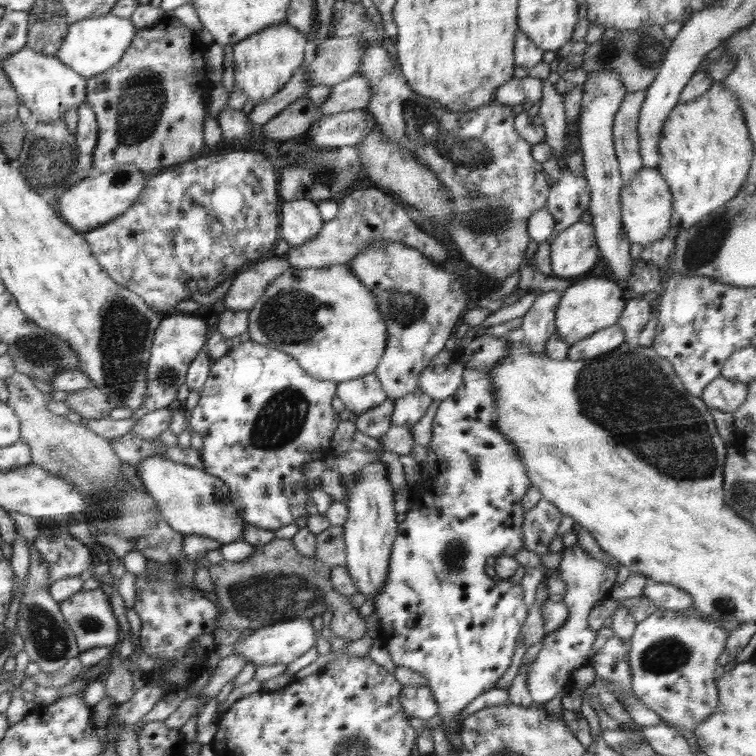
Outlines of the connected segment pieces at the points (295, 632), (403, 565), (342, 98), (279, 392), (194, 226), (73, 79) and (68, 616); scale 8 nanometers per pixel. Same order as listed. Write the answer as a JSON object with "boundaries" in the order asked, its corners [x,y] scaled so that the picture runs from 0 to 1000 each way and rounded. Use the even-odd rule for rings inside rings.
{"boundaries":[[[[393,817],[378,823],[366,823],[360,828],[335,832],[335,837],[324,845],[315,847],[310,854],[310,865],[323,866],[325,876],[339,878],[339,884],[357,878],[382,880],[392,870],[397,870],[399,865],[405,865],[407,860],[413,860],[418,854],[422,843],[418,841],[413,820]]],[[[615,487],[614,497],[611,497],[611,508],[603,516],[603,521],[598,521],[595,526],[583,530],[577,549],[573,554],[571,581],[567,586],[569,597],[575,598],[579,610],[579,626],[573,634],[561,634],[566,640],[566,655],[561,663],[554,664],[544,671],[537,679],[537,685],[526,692],[526,704],[520,717],[516,733],[516,749],[513,749],[513,767],[508,772],[508,778],[503,778],[503,786],[495,791],[496,810],[503,817],[504,831],[511,833],[513,839],[513,849],[511,852],[521,852],[521,854],[509,854],[522,878],[522,884],[542,884],[548,889],[553,889],[566,899],[566,910],[573,917],[573,923],[579,929],[581,946],[585,954],[598,960],[597,966],[602,972],[608,968],[608,960],[604,955],[604,946],[622,930],[634,922],[635,918],[656,909],[656,905],[667,889],[675,884],[677,878],[677,868],[680,868],[683,844],[685,844],[690,827],[696,821],[701,802],[692,795],[692,782],[689,772],[680,772],[673,766],[648,765],[640,751],[643,751],[643,741],[648,735],[661,737],[664,733],[680,737],[683,730],[693,728],[693,713],[690,713],[690,690],[693,690],[693,671],[690,671],[690,659],[696,651],[704,644],[698,623],[693,622],[693,612],[685,602],[685,594],[677,583],[672,583],[667,578],[667,573],[656,567],[656,522],[653,522],[653,509],[648,504],[648,496],[640,491],[624,489]]],[[[471,97],[468,101],[439,114],[437,127],[426,140],[421,140],[421,155],[462,146],[484,144],[489,131],[489,112],[487,102],[481,97]]],[[[329,450],[319,454],[315,460],[306,462],[296,472],[279,480],[279,491],[275,500],[270,505],[267,516],[263,519],[263,530],[249,546],[247,566],[253,571],[262,571],[267,577],[269,591],[266,598],[267,614],[270,614],[270,624],[280,627],[280,630],[291,632],[298,638],[298,643],[303,647],[304,661],[310,665],[315,679],[323,690],[328,694],[347,697],[358,702],[364,702],[372,696],[392,692],[394,685],[407,681],[407,642],[399,619],[403,614],[413,611],[413,608],[430,608],[440,599],[437,591],[437,585],[442,574],[442,569],[450,561],[450,552],[439,538],[439,529],[444,524],[446,505],[434,504],[429,501],[415,500],[411,495],[397,487],[394,478],[389,472],[372,466],[347,458],[341,452]]],[[[310,198],[296,205],[286,202],[286,205],[263,208],[237,220],[228,220],[205,228],[175,275],[171,275],[165,283],[161,283],[151,292],[144,292],[142,296],[119,304],[111,310],[111,316],[115,319],[119,332],[131,347],[132,353],[142,360],[151,373],[180,388],[187,396],[190,396],[198,409],[206,413],[221,411],[231,406],[239,397],[251,397],[254,378],[262,381],[266,388],[278,388],[313,356],[317,356],[321,351],[325,352],[331,345],[343,343],[364,325],[365,320],[370,319],[373,263],[368,257],[368,241],[369,233],[364,230],[354,205],[345,200]]],[[[32,60],[16,74],[5,77],[1,87],[30,131],[32,140],[44,149],[44,163],[79,160],[85,148],[103,146],[103,140],[115,132],[115,103],[95,93],[89,83],[79,82],[71,73],[56,71]]],[[[142,778],[106,780],[93,791],[82,794],[78,798],[78,806],[98,837],[106,862],[124,856],[144,856],[153,860],[157,854],[157,827],[151,816]]]]}

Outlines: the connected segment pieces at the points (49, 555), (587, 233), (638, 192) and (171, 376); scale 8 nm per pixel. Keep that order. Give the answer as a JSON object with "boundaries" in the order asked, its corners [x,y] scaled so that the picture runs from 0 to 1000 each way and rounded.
{"boundaries":[[[[85,698],[73,700],[77,709],[48,709],[44,722],[63,746],[63,775],[82,765],[103,763],[123,749],[119,724],[93,709]]],[[[762,294],[739,308],[729,323],[728,351],[735,366],[763,368],[784,354],[794,341],[782,296]]],[[[849,221],[849,225],[820,254],[821,291],[828,316],[835,321],[857,324],[890,311],[888,287],[890,278],[889,253],[869,224]]],[[[262,415],[228,417],[217,419],[210,426],[197,467],[196,485],[193,485],[196,517],[190,520],[188,538],[175,546],[175,553],[185,554],[197,545],[220,541],[234,533],[235,516],[245,507],[251,480],[271,460],[276,440],[272,426]]]]}

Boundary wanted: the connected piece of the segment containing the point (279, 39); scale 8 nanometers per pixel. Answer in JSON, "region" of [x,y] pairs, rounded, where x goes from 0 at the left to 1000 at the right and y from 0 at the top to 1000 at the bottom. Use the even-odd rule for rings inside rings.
{"region":[[[378,28],[354,34],[308,61],[310,103],[312,116],[323,119],[328,131],[344,138],[360,130],[386,103],[386,99],[402,85],[402,61],[406,53],[402,45],[384,34]]]}

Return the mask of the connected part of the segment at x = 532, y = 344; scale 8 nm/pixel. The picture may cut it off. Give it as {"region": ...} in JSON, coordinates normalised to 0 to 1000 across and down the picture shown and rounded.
{"region":[[[712,386],[698,413],[690,419],[692,452],[709,470],[724,470],[724,451],[734,442],[734,413],[743,386]]]}

